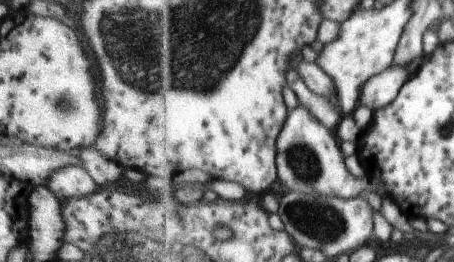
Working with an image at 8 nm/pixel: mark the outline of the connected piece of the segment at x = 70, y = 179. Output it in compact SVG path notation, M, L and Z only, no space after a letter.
M71 165L53 171L46 182L47 188L60 201L82 197L98 189L98 185L79 165Z

